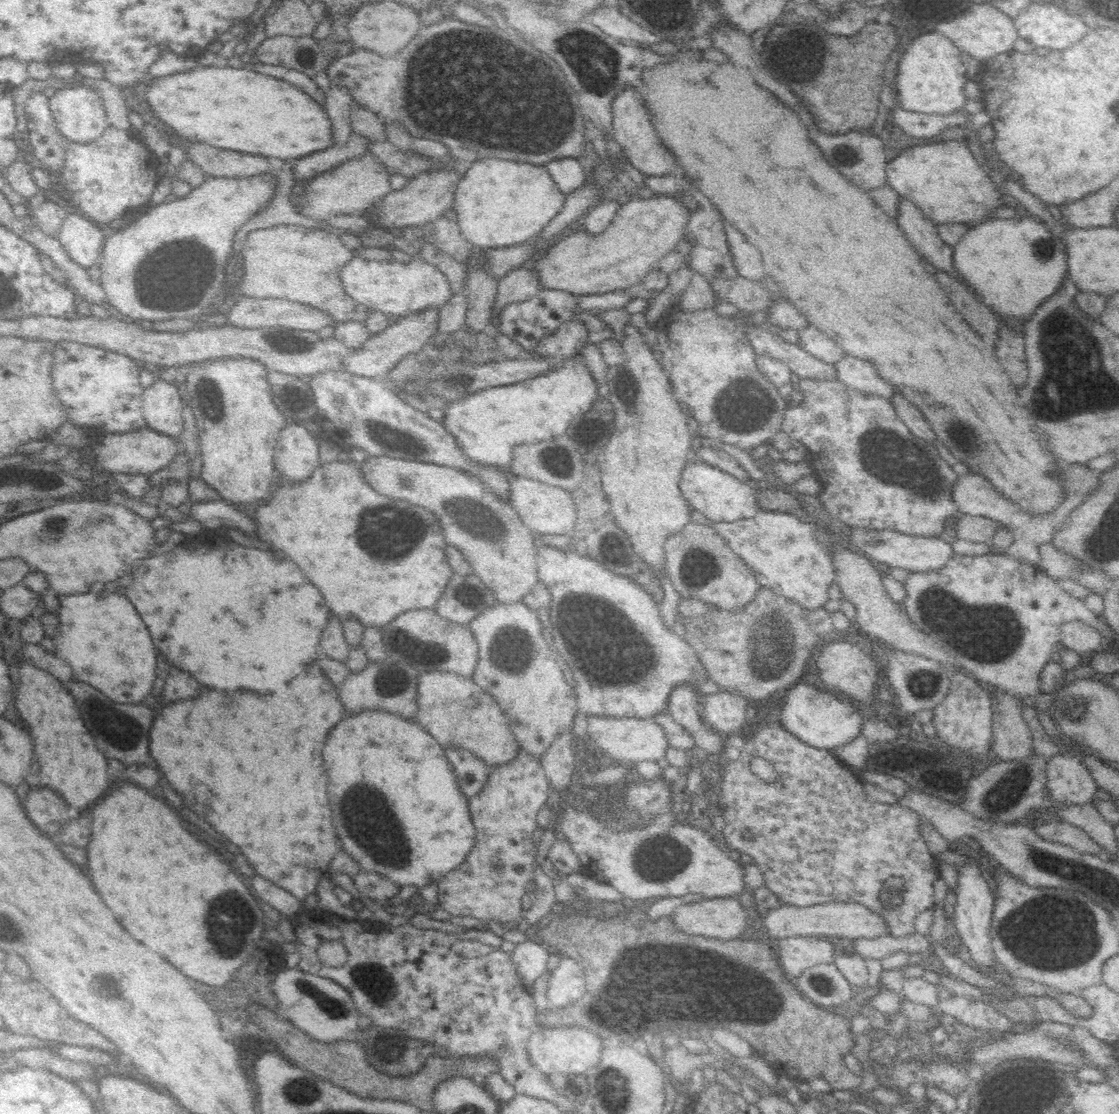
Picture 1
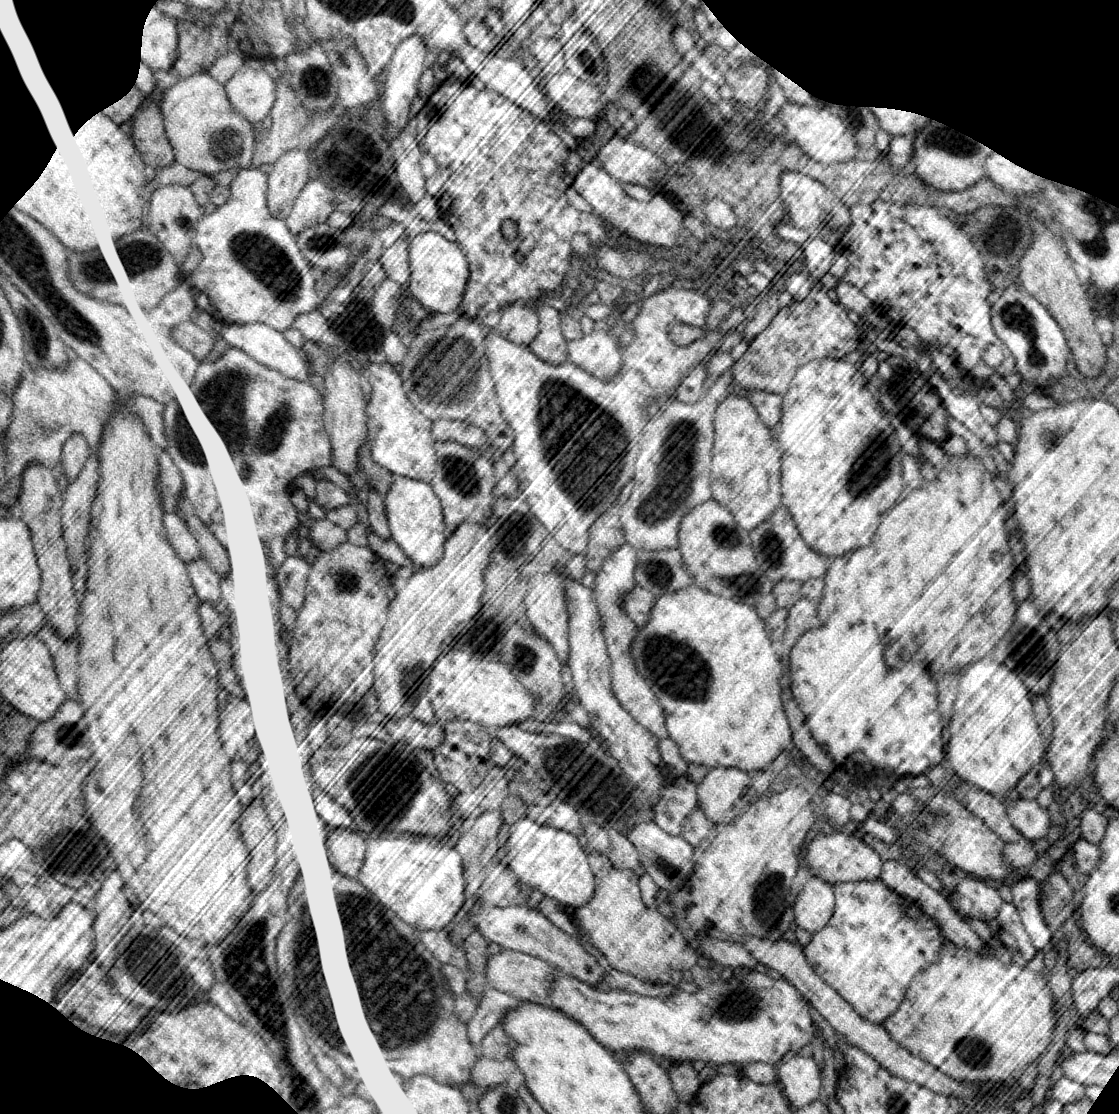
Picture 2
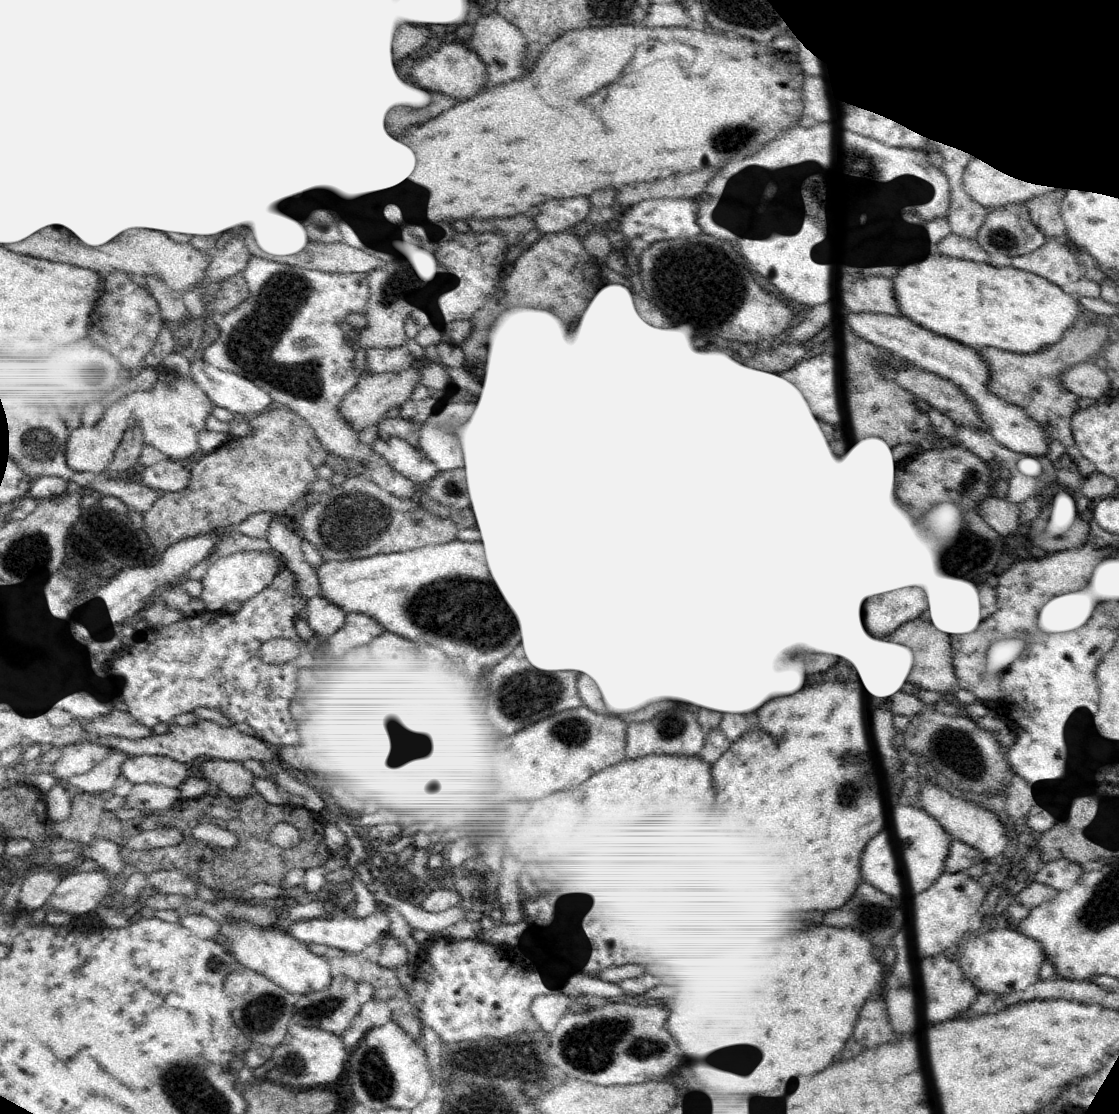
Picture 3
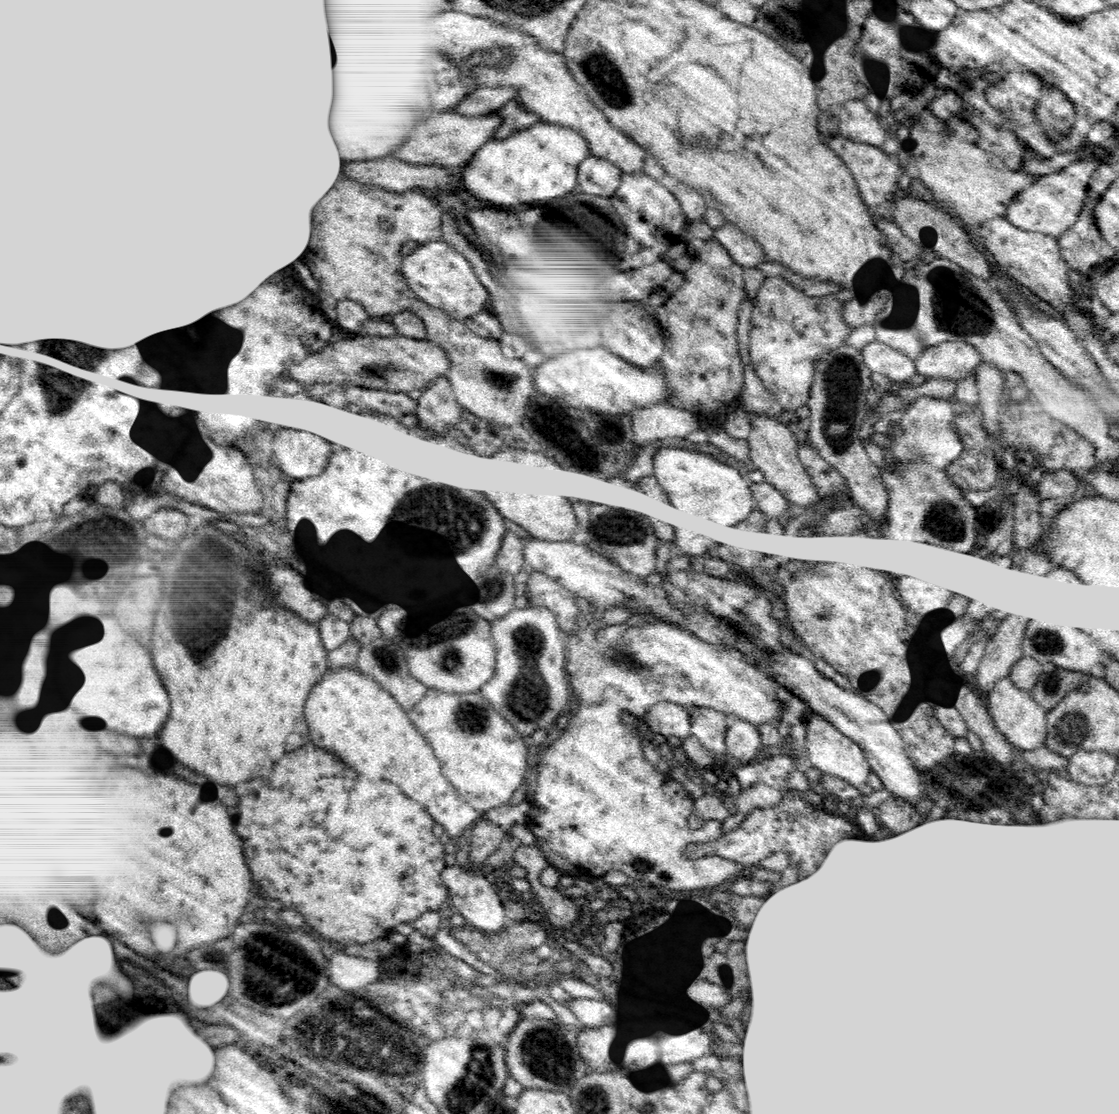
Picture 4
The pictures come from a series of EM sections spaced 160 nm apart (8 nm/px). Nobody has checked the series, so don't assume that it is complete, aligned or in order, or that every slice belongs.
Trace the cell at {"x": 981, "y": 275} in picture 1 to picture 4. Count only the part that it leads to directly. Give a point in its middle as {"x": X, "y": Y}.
{"x": 1051, "y": 207}

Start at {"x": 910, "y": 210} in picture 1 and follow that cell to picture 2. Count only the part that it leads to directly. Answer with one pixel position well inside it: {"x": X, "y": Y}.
{"x": 41, "y": 500}

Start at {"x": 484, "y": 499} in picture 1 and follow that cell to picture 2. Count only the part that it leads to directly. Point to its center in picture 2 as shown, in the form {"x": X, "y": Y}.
{"x": 614, "y": 579}

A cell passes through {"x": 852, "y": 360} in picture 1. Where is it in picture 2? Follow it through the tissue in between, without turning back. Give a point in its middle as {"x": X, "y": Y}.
{"x": 186, "y": 547}

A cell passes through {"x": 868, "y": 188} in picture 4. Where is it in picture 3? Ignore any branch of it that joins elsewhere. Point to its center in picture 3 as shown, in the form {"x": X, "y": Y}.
{"x": 453, "y": 69}

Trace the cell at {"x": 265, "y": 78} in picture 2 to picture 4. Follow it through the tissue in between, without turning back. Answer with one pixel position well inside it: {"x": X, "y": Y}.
{"x": 1091, "y": 769}

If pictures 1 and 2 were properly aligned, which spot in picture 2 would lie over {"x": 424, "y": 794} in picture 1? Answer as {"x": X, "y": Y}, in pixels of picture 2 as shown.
{"x": 819, "y": 430}

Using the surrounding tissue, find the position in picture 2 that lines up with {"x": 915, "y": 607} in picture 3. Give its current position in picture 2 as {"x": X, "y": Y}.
{"x": 786, "y": 864}

